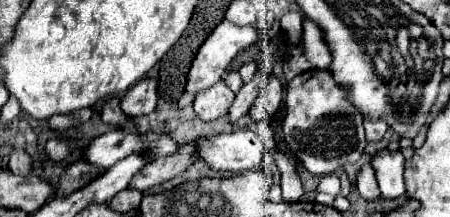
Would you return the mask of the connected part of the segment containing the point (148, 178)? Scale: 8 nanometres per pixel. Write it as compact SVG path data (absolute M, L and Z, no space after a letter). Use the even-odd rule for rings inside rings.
M184 144L176 154L172 156L162 156L152 160L150 166L146 166L142 172L138 172L138 176L134 176L134 180L130 182L130 188L136 190L148 190L152 186L164 184L166 180L172 180L176 176L180 176L182 172L186 172L198 158L196 158L196 144Z

